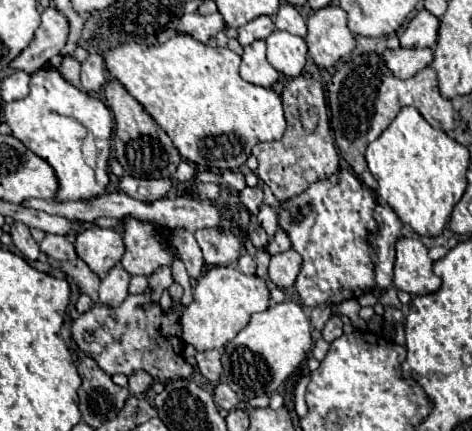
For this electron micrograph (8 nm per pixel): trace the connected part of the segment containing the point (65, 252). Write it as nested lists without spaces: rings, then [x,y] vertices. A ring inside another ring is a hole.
[[[46,234],[46,238],[40,242],[40,250],[46,256],[54,260],[62,260],[62,262],[76,258],[74,246],[64,236],[56,236],[56,234]]]

